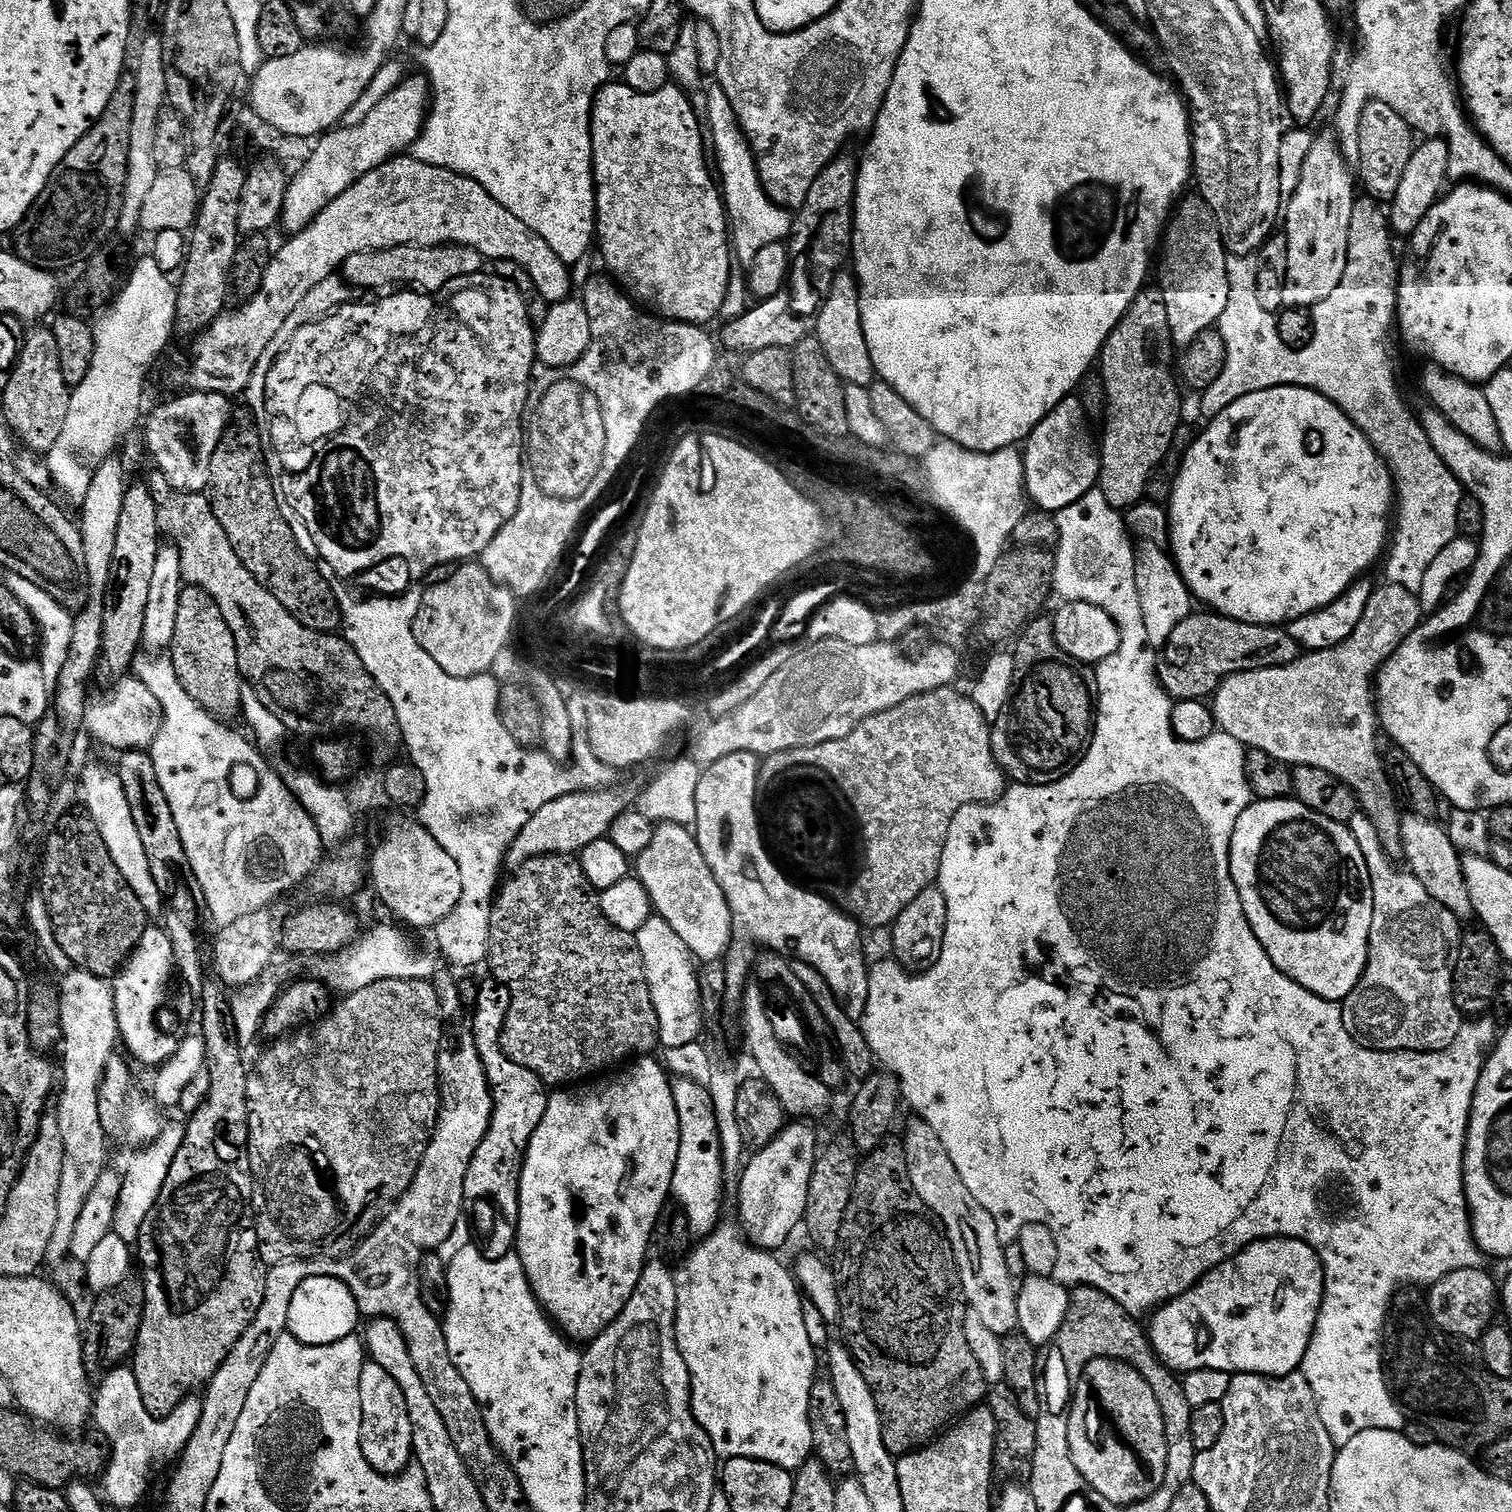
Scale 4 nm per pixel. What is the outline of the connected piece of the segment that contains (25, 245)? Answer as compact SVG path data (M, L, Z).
M121 86L114 90L110 102L106 102L106 110L96 119L91 130L73 146L70 154L66 154L66 158L62 158L62 162L49 178L48 185L36 199L36 205L28 211L28 216L16 229L14 248L20 259L49 270L72 268L75 264L83 265L95 252L105 247L109 243L108 236L117 235L128 181L132 122L134 122L134 91L131 87Z

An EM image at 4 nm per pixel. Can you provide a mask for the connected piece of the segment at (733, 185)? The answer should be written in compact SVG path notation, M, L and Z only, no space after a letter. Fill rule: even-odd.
M723 87L721 88L716 88L713 92L712 90L709 91L706 96L708 118L712 126L710 142L711 145L713 142L716 146L715 165L717 162L720 166L718 176L722 181L724 207L728 210L730 221L730 244L734 249L735 259L739 263L741 260L745 266L751 266L763 247L770 246L771 243L787 241L791 237L794 216L789 209L772 203L772 199L768 197L768 189L760 181L756 155L753 154L752 145L749 144L747 136L744 135L736 106L732 102L731 95ZM722 179L724 179L724 184Z

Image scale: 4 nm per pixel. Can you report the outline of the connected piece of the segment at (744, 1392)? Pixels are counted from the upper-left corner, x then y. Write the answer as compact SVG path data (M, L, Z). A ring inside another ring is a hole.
M721 1223L710 1235L701 1239L696 1245L691 1249L687 1259L674 1272L677 1285L688 1284L688 1308L684 1302L677 1303L676 1306L676 1341L678 1342L678 1350L682 1350L682 1358L686 1362L688 1373L692 1375L692 1413L694 1418L700 1423L702 1430L706 1430L706 1434L712 1440L712 1449L715 1450L717 1457L732 1460L737 1456L738 1458L770 1462L779 1468L800 1469L814 1452L812 1423L808 1417L808 1411L810 1410L812 1386L818 1379L818 1373L816 1373L818 1349L810 1342L810 1334L806 1334L806 1322L804 1321L806 1304L802 1299L801 1289L796 1283L796 1277L790 1271L789 1265L787 1268L782 1261L772 1257L775 1255L771 1251L758 1248L755 1244L742 1238L742 1228L739 1223Z

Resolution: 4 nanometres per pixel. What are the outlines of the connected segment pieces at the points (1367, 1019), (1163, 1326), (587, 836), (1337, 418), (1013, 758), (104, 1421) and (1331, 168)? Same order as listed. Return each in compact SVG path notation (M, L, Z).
M1357 814L1350 821L1350 827L1362 846L1362 854L1370 870L1374 890L1374 926L1370 930L1368 970L1342 1004L1347 1023L1367 1047L1375 1048L1377 1052L1444 1052L1458 1038L1462 1027L1462 1013L1456 1004L1456 972L1462 957L1461 921L1449 908L1442 906L1442 902L1434 899L1430 890L1426 890L1411 871L1404 869L1403 872L1392 865L1393 857L1380 840L1371 816Z
M1273 1238L1270 1240L1255 1240L1249 1248L1243 1248L1236 1256L1219 1264L1214 1271L1209 1272L1200 1283L1195 1284L1186 1294L1182 1294L1177 1300L1171 1300L1155 1311L1151 1317L1150 1339L1156 1355L1168 1368L1177 1374L1187 1374L1198 1370L1222 1370L1239 1374L1242 1372L1254 1372L1257 1376L1290 1376L1303 1365L1306 1358L1306 1350L1312 1342L1312 1335L1316 1332L1316 1323L1320 1318L1320 1312L1324 1309L1324 1297L1326 1289L1326 1275L1324 1263L1320 1261L1320 1255L1316 1253L1306 1242L1301 1240L1289 1240L1287 1238Z
M618 789L572 792L542 806L509 846L505 853L505 865L515 870L535 857L575 855L592 842L603 839L614 821L630 808L625 794Z
M1267 388L1238 398L1238 402L1226 406L1224 413L1209 424L1212 425L1193 440L1184 456L1184 463L1180 465L1180 471L1175 473L1176 485L1170 501L1170 550L1186 586L1199 603L1201 600L1209 604L1207 607L1213 613L1242 623L1287 626L1293 620L1333 604L1363 577L1360 575L1380 555L1380 559L1385 555L1390 544L1388 523L1394 520L1394 473L1367 433L1330 398L1315 392L1313 388Z
M1019 639L1014 644L1014 655L1017 662L1015 691L1007 711L992 729L993 752L1009 781L1056 786L1080 767L1092 744L1098 715L1098 704L1094 699L1094 672L1089 665L1070 658L1070 654L1065 652L1060 654L1058 664L1044 664L1042 658L1036 660L1034 644L1023 644Z
M131 1367L114 1368L103 1373L101 1380L104 1381L100 1389L97 1387L94 1392L94 1424L96 1420L110 1449L110 1459L102 1472L102 1496L112 1508L128 1508L143 1498L152 1471L159 1464L172 1459L175 1461L181 1455L198 1427L204 1401L193 1394L186 1397L169 1416L157 1418L146 1410L146 1402L142 1402L142 1394L138 1390L138 1378Z
M1318 134L1304 160L1301 176L1296 189L1291 193L1284 212L1284 233L1288 242L1288 274L1287 274L1287 305L1289 307L1313 308L1320 304L1337 289L1338 283L1345 276L1349 258L1350 223L1353 208L1358 199L1355 173L1352 172L1336 142L1337 137L1330 134Z

